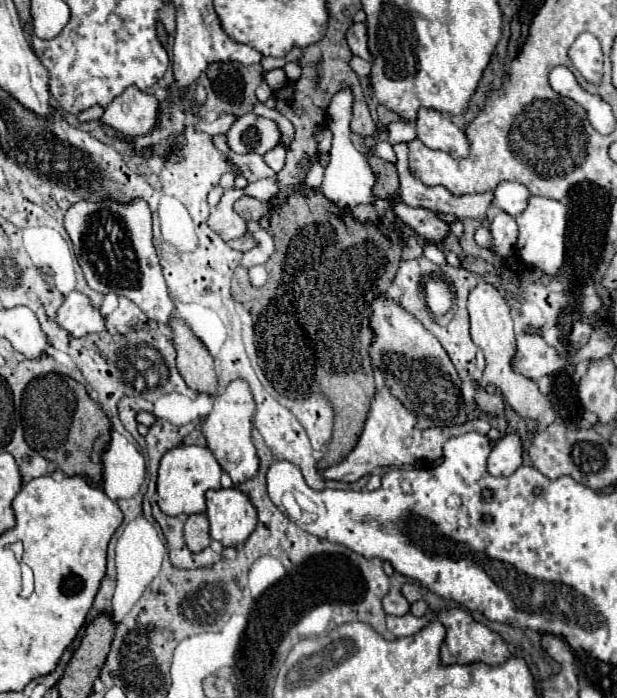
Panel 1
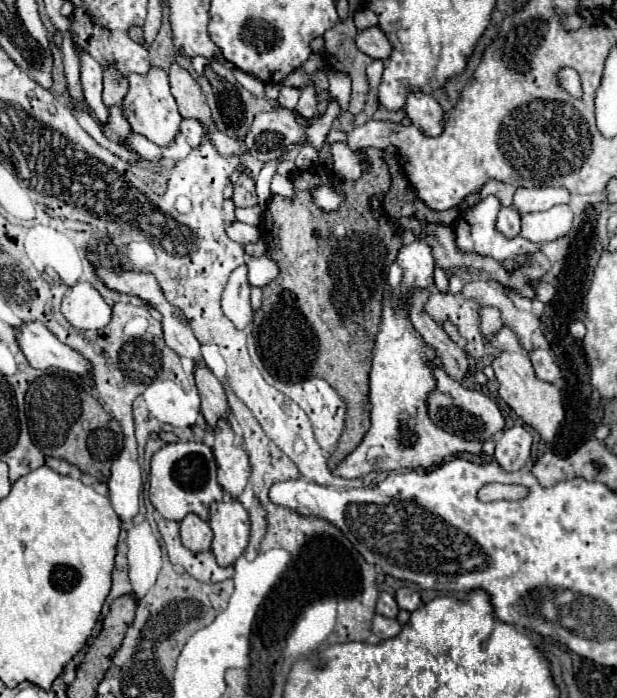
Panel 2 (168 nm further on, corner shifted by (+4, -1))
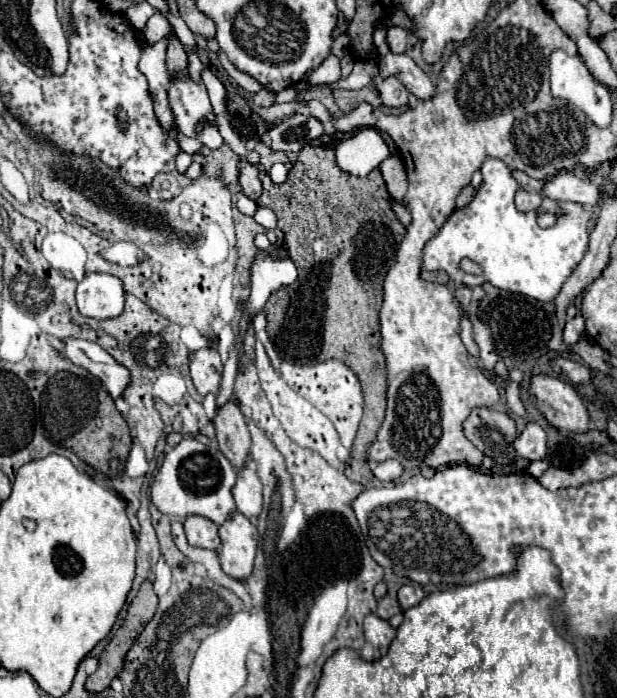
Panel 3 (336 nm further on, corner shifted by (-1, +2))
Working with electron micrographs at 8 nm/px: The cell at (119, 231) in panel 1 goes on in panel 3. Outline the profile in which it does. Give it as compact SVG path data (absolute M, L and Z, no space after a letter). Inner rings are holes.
M203 348L191 354L191 378L201 396L217 394L223 376L223 364L213 348Z

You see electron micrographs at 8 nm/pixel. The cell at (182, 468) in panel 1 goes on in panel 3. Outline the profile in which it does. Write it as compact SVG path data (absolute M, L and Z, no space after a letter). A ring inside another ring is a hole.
M187 436L165 454L163 466L159 468L151 486L151 502L163 514L169 516L187 518L191 514L197 514L213 520L215 524L223 524L237 510L231 494L235 480L235 466L223 456L223 452L217 446L207 446Z

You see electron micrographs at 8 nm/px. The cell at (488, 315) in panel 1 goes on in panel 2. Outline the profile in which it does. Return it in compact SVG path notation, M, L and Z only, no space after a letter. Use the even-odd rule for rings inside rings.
M480 307L478 309L478 317L480 317L480 333L484 335L484 339L490 343L490 347L494 349L494 361L492 361L492 369L498 381L498 393L500 397L508 403L508 407L530 427L534 427L542 439L552 441L562 419L564 419L564 407L562 407L562 395L560 391L546 381L540 381L534 375L532 363L526 355L526 351L520 347L518 337L514 335L514 331L510 327L504 325L500 311L496 307Z

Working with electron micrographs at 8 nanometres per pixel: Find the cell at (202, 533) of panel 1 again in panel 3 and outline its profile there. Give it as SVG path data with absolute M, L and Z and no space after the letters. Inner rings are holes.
M187 516L185 518L185 534L191 546L217 550L219 548L219 526L203 516Z

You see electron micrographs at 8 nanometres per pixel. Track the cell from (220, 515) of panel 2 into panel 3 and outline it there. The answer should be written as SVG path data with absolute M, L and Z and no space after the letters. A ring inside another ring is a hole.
M235 512L223 526L219 526L219 560L227 576L247 580L253 570L257 552L257 528L241 512Z

